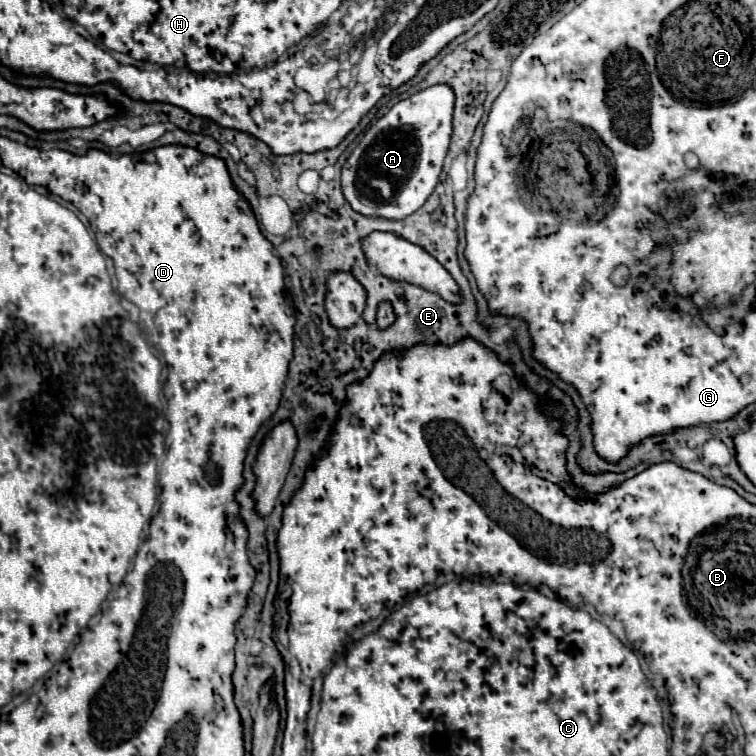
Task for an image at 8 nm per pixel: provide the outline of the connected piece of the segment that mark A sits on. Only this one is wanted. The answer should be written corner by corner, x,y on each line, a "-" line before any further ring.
438,83
398,101
362,137
342,167
342,193
354,211
368,217
404,219
432,195
452,135
452,87

